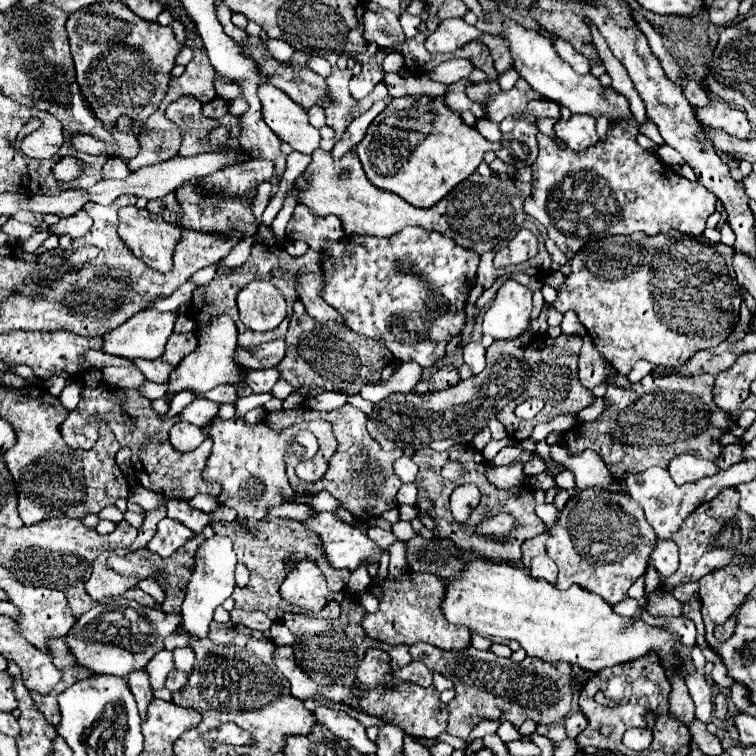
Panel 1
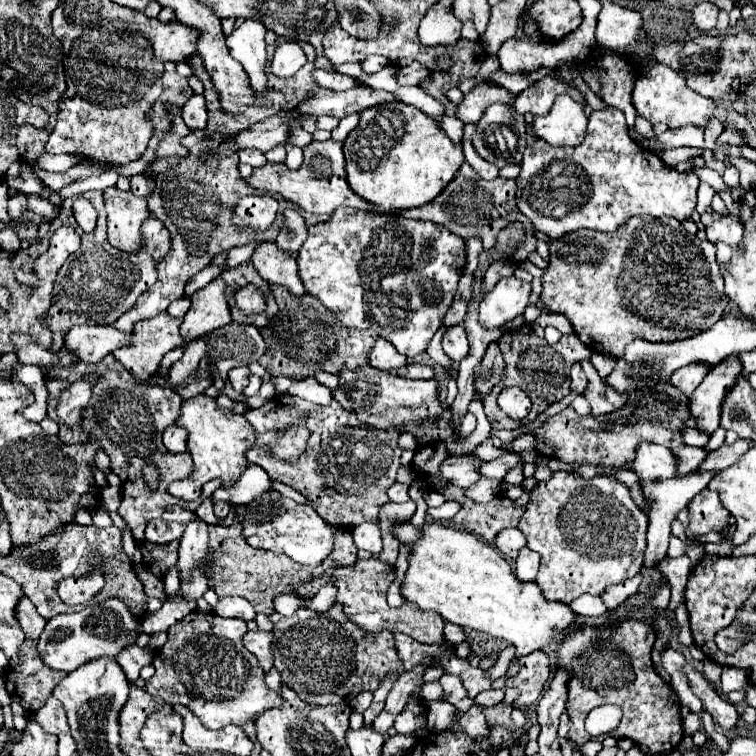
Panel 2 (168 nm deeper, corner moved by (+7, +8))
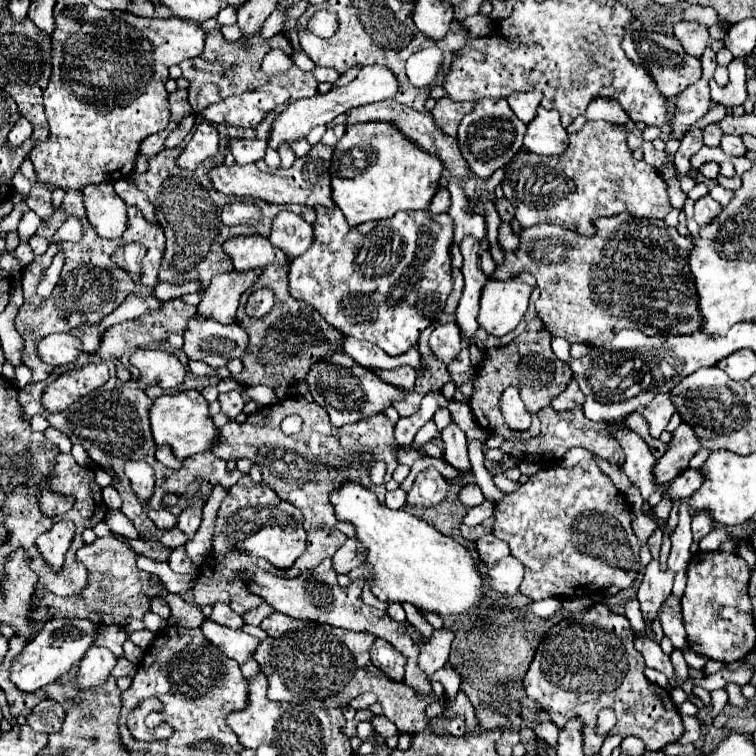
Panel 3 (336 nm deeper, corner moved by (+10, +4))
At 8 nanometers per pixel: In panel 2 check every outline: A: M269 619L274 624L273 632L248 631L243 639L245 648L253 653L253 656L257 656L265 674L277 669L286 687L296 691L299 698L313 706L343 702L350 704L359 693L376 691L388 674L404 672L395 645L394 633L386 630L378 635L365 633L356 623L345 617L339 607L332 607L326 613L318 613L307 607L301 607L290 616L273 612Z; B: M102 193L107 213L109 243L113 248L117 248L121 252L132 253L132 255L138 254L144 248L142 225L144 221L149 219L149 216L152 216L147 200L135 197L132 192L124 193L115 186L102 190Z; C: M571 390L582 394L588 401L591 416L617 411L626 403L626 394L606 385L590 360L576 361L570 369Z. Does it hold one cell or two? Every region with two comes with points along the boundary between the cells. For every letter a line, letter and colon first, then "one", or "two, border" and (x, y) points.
A: two, border (273, 632), (271, 649), (274, 668)
B: one
C: two, border (581, 361), (581, 368), (587, 380), (582, 393)

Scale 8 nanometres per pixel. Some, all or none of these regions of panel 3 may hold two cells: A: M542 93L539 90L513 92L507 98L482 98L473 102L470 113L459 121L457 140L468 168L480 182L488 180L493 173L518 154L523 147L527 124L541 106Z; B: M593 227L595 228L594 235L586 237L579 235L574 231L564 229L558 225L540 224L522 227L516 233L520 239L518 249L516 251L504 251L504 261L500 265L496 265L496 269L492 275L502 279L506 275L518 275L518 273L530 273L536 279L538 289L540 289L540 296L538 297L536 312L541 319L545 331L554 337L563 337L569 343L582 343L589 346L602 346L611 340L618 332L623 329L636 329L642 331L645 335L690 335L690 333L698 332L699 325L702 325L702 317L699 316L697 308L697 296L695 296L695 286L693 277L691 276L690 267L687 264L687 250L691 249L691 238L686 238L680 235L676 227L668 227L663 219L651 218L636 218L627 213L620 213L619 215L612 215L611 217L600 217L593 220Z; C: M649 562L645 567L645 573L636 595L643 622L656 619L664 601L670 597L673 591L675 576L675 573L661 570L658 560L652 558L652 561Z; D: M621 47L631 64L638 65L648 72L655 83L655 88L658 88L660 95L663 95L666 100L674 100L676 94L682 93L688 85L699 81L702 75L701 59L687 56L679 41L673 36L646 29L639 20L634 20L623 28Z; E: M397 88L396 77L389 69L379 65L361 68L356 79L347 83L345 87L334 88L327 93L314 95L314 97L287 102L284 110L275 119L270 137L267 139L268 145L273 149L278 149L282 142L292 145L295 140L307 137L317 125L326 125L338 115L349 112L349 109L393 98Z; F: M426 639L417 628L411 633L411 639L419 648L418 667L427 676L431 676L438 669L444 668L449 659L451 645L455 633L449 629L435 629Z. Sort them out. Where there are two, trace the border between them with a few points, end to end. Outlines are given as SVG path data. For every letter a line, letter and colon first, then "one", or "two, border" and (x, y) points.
A: two, border (507, 98), (507, 104), (514, 114), (526, 124)
B: one
C: one
D: one
E: one
F: one

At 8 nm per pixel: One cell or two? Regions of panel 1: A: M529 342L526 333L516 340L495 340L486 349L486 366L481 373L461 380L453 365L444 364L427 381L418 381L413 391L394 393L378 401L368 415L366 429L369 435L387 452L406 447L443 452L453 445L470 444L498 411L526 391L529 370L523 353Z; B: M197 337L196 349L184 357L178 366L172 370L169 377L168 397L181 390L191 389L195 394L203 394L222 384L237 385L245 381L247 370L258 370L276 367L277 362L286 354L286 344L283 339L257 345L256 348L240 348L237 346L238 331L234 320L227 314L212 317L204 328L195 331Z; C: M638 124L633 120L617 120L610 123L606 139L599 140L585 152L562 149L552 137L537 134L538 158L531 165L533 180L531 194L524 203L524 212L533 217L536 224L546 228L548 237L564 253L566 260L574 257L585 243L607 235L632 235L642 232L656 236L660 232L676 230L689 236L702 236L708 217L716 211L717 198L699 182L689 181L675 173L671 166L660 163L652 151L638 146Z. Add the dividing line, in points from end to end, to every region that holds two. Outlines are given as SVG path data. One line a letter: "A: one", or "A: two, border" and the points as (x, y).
A: two, border (460, 381), (450, 387), (435, 391), (424, 393), (413, 391)
B: two, border (236, 345), (233, 350), (232, 360), (238, 367), (246, 370)
C: one

